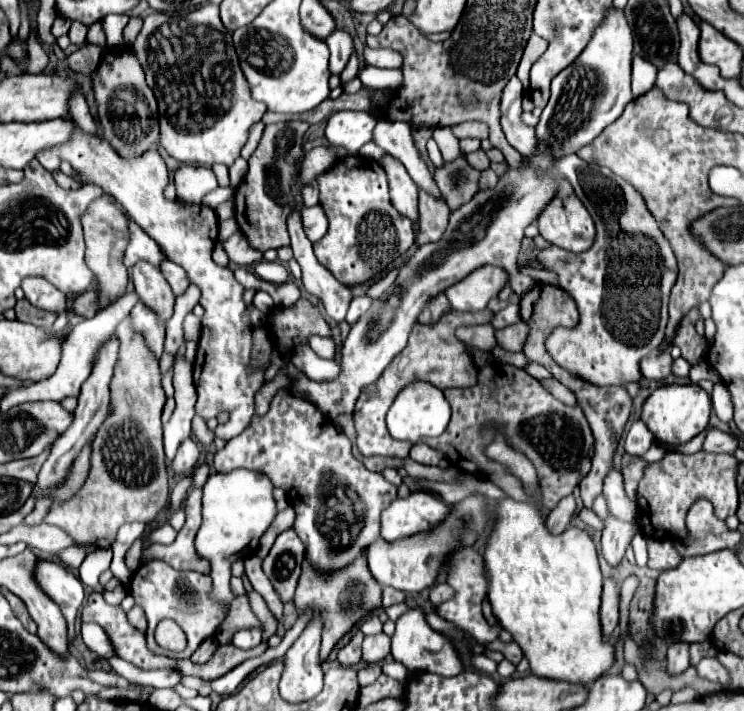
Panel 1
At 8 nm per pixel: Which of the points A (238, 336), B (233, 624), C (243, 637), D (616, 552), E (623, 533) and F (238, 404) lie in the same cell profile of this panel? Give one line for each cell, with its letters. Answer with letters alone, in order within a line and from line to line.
A F
B
C
D E

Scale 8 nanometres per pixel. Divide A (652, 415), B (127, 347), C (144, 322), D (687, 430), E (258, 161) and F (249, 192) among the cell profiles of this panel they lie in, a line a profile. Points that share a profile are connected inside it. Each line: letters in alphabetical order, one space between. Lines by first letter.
A D
B
C
E F

